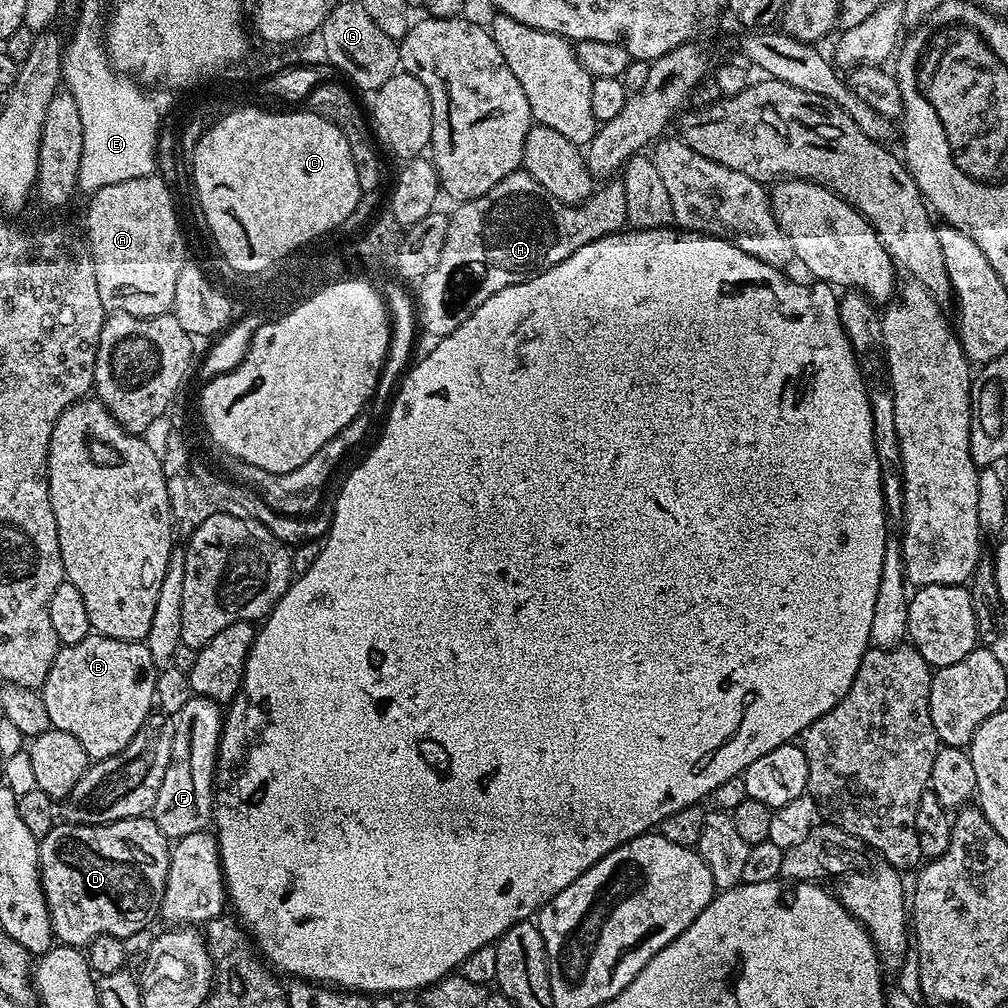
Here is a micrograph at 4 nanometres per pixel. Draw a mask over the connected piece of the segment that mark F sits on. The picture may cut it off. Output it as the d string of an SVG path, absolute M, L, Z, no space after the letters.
M193 694L186 706L174 716L174 746L170 746L170 766L166 766L166 778L158 786L158 798L150 813L156 821L158 830L175 842L186 838L186 834L203 832L209 827L214 816L214 781L218 767L218 749L220 747L220 729L222 727L222 708L216 701Z

